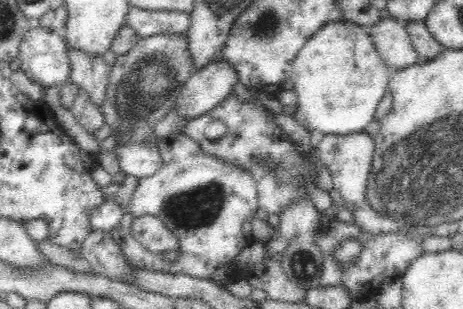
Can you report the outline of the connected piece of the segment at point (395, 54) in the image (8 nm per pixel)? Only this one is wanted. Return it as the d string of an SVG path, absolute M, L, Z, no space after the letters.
M395 17L380 18L366 32L387 67L399 70L422 61L414 49L408 30Z

